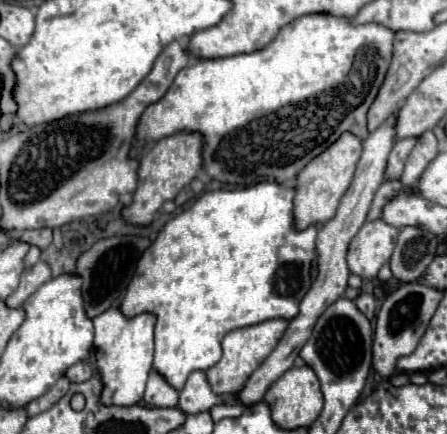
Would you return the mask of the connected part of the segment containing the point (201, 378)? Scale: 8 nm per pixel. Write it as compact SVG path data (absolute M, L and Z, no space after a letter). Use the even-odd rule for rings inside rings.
M192 372L186 386L180 390L178 406L184 414L198 414L210 410L214 404L234 404L232 398L220 398L212 392L206 372Z

